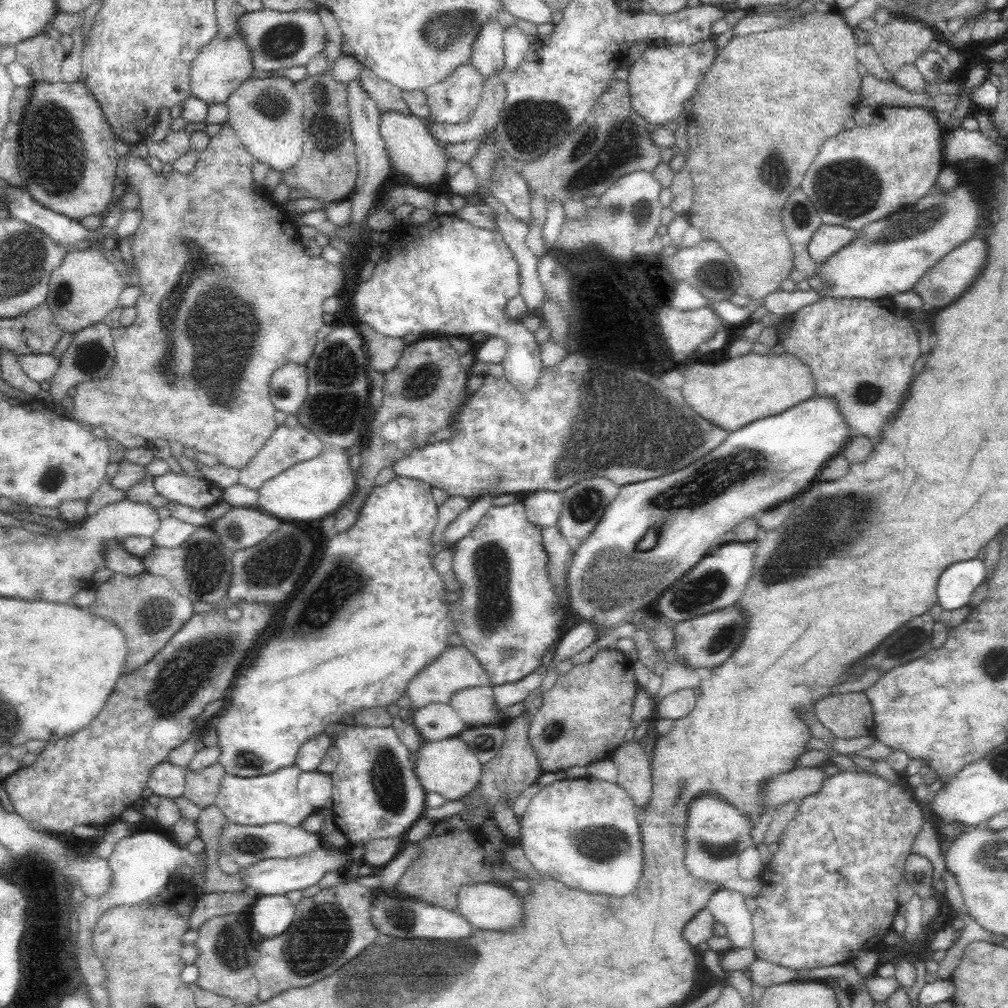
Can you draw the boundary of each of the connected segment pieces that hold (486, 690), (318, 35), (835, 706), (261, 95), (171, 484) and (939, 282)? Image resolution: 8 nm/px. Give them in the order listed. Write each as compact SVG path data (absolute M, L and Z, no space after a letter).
M470 687L456 692L449 705L467 724L488 725L495 724L500 714L494 709L493 687Z
M264 9L263 12L240 16L237 26L250 49L252 65L256 71L280 72L292 66L307 66L313 56L325 50L324 26L317 12L296 10L288 13Z
M863 691L820 698L813 702L811 712L838 739L875 734L872 705Z
M285 77L247 79L225 102L228 108L226 122L232 125L241 144L260 162L269 164L274 171L282 172L292 168L302 156L303 150L303 98L297 93L294 84Z
M167 472L154 477L156 493L171 502L188 505L196 509L208 509L223 501L224 490L206 479L191 478Z
M978 237L970 238L962 244L958 244L952 252L948 252L946 256L929 268L918 282L914 285L913 290L922 298L924 306L928 308L943 308L952 303L958 296L964 294L972 282L984 268L986 264L986 256L988 256L988 249L986 249L986 239Z

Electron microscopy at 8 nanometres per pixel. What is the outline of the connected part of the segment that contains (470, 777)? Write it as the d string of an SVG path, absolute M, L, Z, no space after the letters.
M458 736L434 742L421 742L416 754L415 773L426 791L437 792L448 801L455 801L469 796L479 783L483 764Z

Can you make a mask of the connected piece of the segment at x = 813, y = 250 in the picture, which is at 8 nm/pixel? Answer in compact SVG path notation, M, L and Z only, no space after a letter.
M822 224L812 235L806 246L807 253L813 262L820 265L826 262L832 254L850 244L857 237L857 231L845 226Z

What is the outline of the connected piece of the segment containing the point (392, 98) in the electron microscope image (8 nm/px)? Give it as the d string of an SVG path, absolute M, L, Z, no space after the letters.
M363 67L360 72L360 85L366 91L366 94L376 101L378 110L388 112L400 112L410 115L409 106L402 98L403 90L384 80L381 80L376 74L368 68Z

